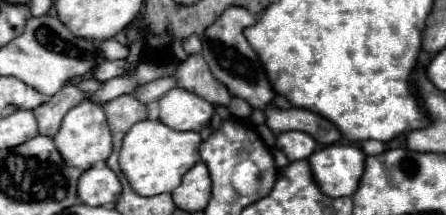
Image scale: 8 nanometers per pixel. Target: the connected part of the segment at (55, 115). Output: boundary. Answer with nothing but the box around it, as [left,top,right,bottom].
[33,86,85,136]

